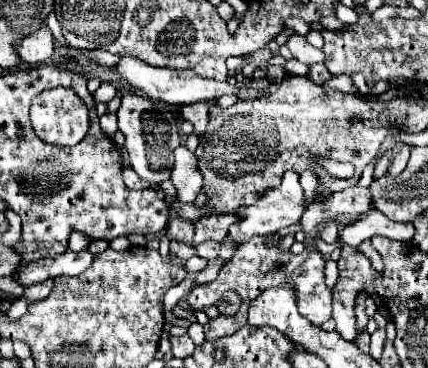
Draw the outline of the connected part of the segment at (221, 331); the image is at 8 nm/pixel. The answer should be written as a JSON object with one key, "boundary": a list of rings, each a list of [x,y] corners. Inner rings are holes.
{"boundary":[[[250,300],[242,302],[242,305],[236,315],[220,315],[216,319],[212,319],[208,325],[204,325],[204,333],[206,333],[206,341],[216,341],[220,337],[232,335],[236,333],[242,325],[247,323],[247,314],[250,306]]]}

